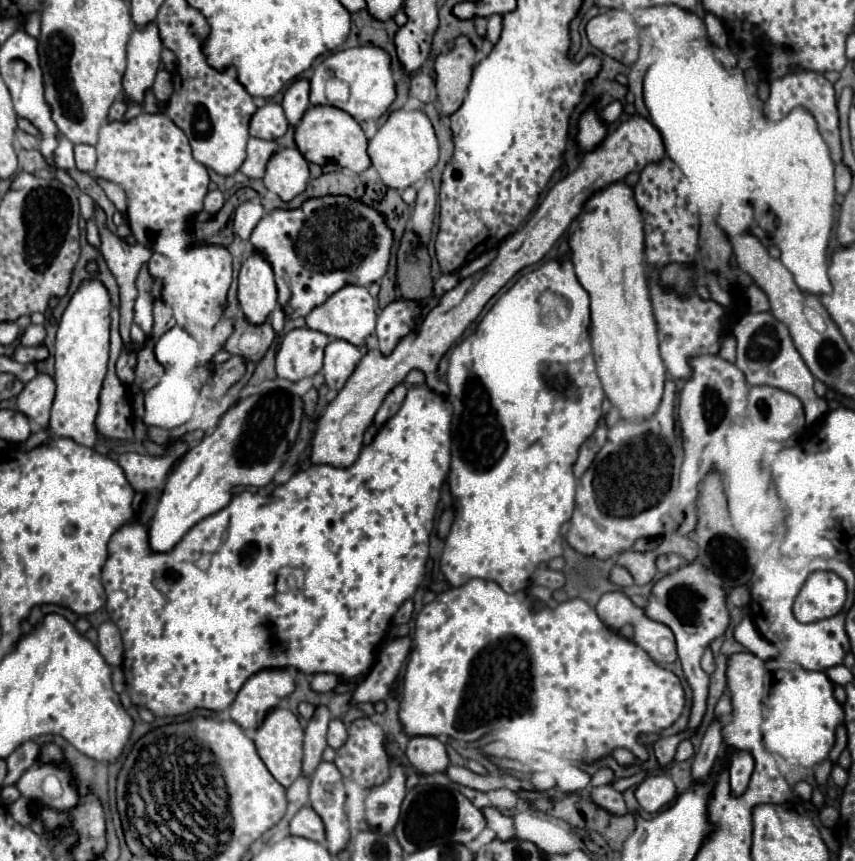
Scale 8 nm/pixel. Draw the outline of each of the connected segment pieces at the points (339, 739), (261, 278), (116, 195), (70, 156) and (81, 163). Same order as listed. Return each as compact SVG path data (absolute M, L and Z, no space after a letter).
M332 719L330 727L328 727L328 745L332 749L340 749L346 741L346 727L340 719Z
M250 253L238 275L238 301L246 321L262 325L276 307L276 285L268 261L260 253Z
M98 181L98 183L104 187L104 191L106 191L108 199L116 205L116 209L118 209L118 211L126 211L126 205L128 205L126 193L124 193L122 189L118 189L118 187L116 187L116 191L114 191L114 189L108 189L108 187L112 187L112 185L108 185L106 181Z
M62 137L56 151L54 151L54 163L60 167L60 169L74 169L74 145Z
M84 147L86 149L86 155L76 155L76 159L78 159L78 167L82 169L82 171L88 171L88 173L92 173L94 171L94 165L96 165L96 153L94 153L94 147Z

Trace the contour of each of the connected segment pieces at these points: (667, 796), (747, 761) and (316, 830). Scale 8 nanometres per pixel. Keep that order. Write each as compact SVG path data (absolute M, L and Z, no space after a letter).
M650 775L634 791L636 801L648 813L660 811L676 795L676 787L668 775Z
M726 747L724 755L716 759L710 775L718 777L724 769L730 775L730 795L738 797L746 791L750 783L750 777L754 771L754 757L750 755L750 751L738 751L738 749Z
M302 807L290 821L290 835L310 837L312 841L322 843L326 839L324 823L318 813L314 813L312 807Z

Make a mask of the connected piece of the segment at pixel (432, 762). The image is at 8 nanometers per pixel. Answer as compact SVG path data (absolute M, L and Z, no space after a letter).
M412 737L406 747L406 757L410 767L418 775L444 773L448 767L446 747L436 737Z

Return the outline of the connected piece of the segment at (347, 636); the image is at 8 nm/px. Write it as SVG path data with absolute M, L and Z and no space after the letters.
M418 385L408 389L406 399L398 409L398 413L390 417L390 421L386 421L386 425L378 431L374 443L366 445L358 461L348 469L336 469L330 465L312 465L302 473L294 473L294 477L288 483L276 487L276 497L262 497L244 491L236 495L228 507L196 523L196 527L192 527L170 553L152 553L148 549L146 525L142 525L140 521L134 521L118 529L108 545L110 557L102 569L102 583L108 597L106 609L110 613L110 619L116 623L116 627L122 633L122 641L124 641L122 669L132 703L150 709L156 717L176 717L176 715L192 713L198 707L218 713L230 707L240 687L262 669L294 667L302 673L338 673L338 677L342 677L344 681L356 681L356 683L362 681L362 677L370 671L374 663L376 657L374 649L378 647L378 641L386 637L386 625L390 625L390 617L398 611L398 607L406 599L414 595L418 583L425 576L429 558L429 537L434 527L440 487L450 469L450 419L452 419L450 401L444 395L432 391L430 387Z

